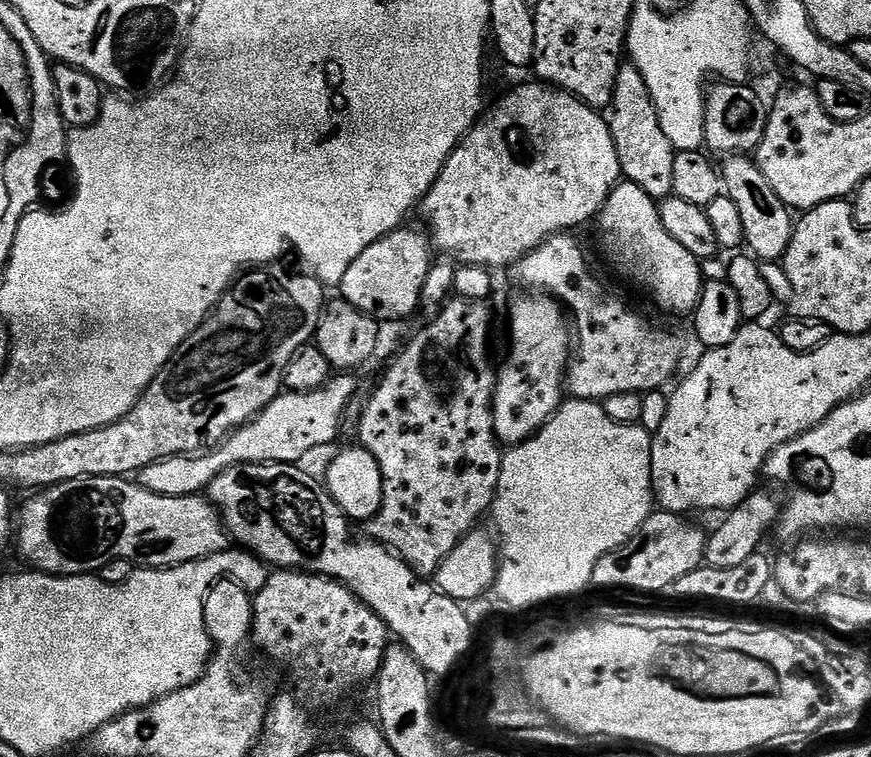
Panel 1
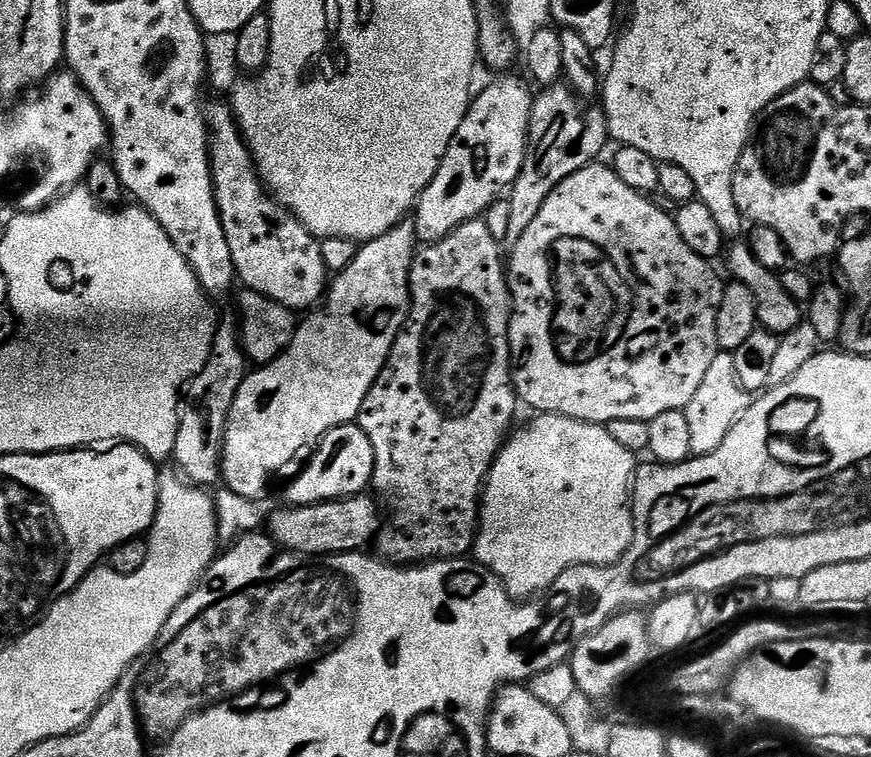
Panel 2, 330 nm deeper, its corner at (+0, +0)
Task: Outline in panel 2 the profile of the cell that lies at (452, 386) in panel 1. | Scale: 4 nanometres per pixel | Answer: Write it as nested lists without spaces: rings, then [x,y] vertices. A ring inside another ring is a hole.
[[[477,218],[458,226],[436,244],[421,247],[412,257],[412,265],[408,271],[408,289],[412,295],[412,305],[408,307],[408,317],[390,350],[386,366],[378,374],[374,386],[370,386],[370,394],[366,394],[358,417],[360,429],[366,434],[366,438],[370,438],[370,446],[374,446],[371,487],[377,488],[384,495],[383,503],[386,505],[386,519],[380,531],[376,533],[374,548],[381,552],[377,553],[387,563],[415,566],[434,560],[458,560],[467,557],[476,543],[482,493],[488,479],[488,471],[513,431],[512,419],[516,416],[516,404],[518,405],[516,388],[512,384],[512,355],[508,349],[508,327],[512,321],[512,292],[508,288],[506,260],[503,255],[500,257],[500,248],[501,241],[496,240],[494,234],[490,234],[490,226],[486,226],[483,218]]]

